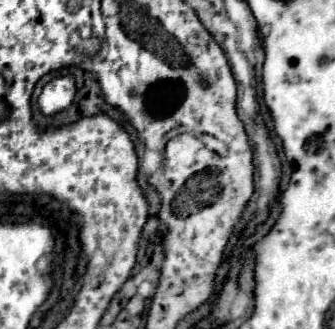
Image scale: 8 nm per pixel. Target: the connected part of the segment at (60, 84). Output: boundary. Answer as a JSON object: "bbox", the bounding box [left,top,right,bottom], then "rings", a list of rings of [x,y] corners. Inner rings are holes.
{"bbox":[39,75,75,117],"rings":[[[71,75],[59,77],[51,83],[47,83],[39,95],[39,111],[45,117],[51,117],[59,111],[65,111],[75,97],[75,79]]]}

